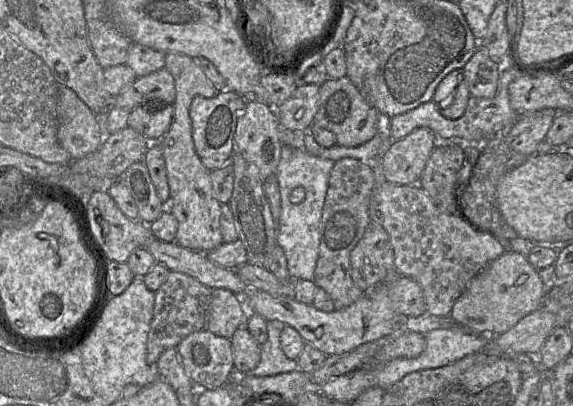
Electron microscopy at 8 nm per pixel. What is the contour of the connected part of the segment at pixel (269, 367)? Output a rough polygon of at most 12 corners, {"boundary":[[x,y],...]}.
{"boundary":[[267,321],[267,340],[261,357],[249,372],[252,376],[273,376],[299,369],[280,344],[285,324]]}

